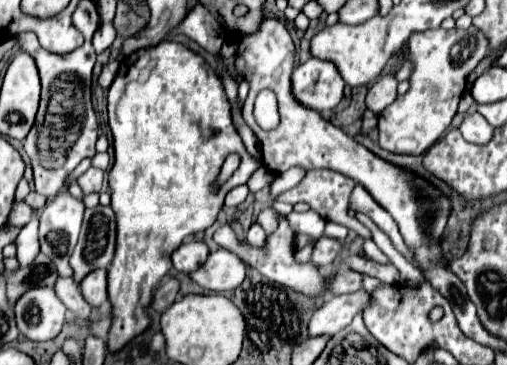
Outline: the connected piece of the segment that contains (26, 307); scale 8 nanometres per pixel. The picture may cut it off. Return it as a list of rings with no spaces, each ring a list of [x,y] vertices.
[[[52,287],[26,291],[16,303],[16,325],[20,335],[30,341],[50,341],[64,325],[66,307],[54,295]]]

